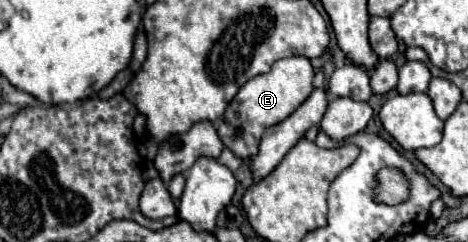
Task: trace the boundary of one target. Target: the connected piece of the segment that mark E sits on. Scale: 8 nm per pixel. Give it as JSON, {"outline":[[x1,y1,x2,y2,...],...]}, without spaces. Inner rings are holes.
{"outline":[[291,56,275,62,271,72,251,78,239,88,225,114,215,122,221,142,241,160,251,160,259,152,259,142,269,126,283,122,313,92,313,68,307,58]]}

